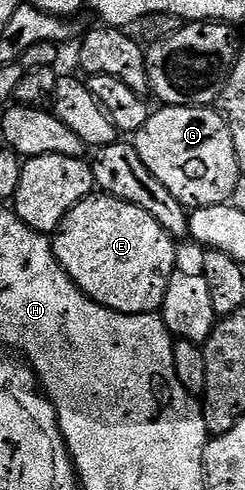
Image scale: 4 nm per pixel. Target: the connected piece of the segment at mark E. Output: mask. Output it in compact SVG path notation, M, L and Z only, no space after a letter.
M92 192L85 200L81 200L81 204L77 204L77 208L73 208L69 216L61 220L50 241L56 260L77 286L97 304L122 314L156 313L163 305L169 280L177 269L176 239L169 237L165 228L161 228L161 224L157 224L149 212L129 204L124 198L102 192Z

